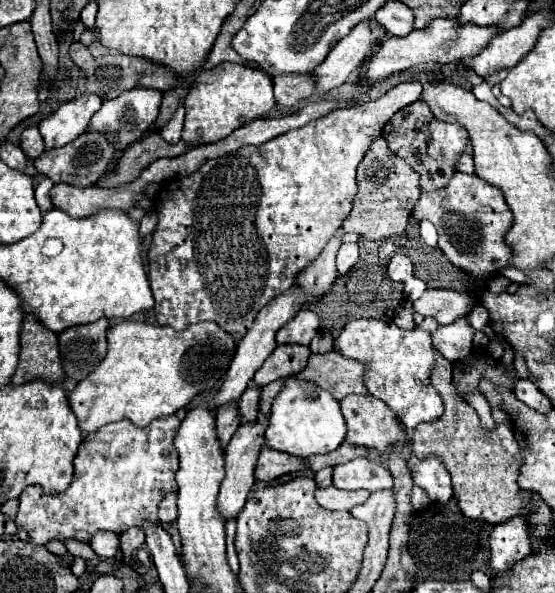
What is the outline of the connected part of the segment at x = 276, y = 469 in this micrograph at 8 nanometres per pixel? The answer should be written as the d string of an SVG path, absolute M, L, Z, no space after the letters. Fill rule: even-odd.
M262 447L260 451L260 459L256 463L256 471L254 471L254 477L258 481L264 481L264 483L270 483L282 475L288 475L288 473L296 473L296 471L306 471L308 467L304 465L304 459L300 457L290 457L286 453L280 453L280 451L274 451L270 447Z

